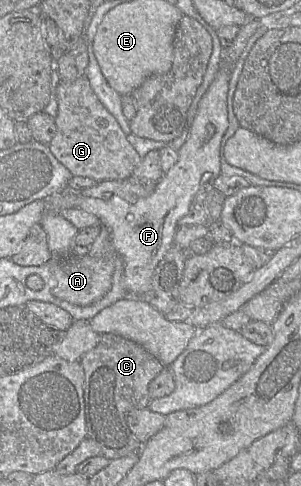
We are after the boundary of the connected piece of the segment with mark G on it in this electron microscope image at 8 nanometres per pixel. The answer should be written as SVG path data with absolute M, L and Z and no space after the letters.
M84 75L73 82L60 81L56 89L58 102L55 117L56 134L47 144L56 159L63 164L73 176L88 177L97 182L122 180L129 178L142 158L127 140L114 116L100 102L91 88L88 78Z

